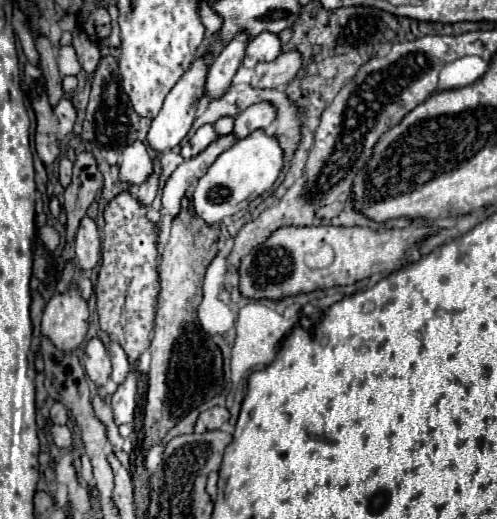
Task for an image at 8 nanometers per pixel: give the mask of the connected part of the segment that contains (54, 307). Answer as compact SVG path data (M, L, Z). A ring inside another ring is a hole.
M76 284L64 294L48 300L42 316L42 334L48 336L58 350L76 350L84 344L88 332L88 302L80 296Z

